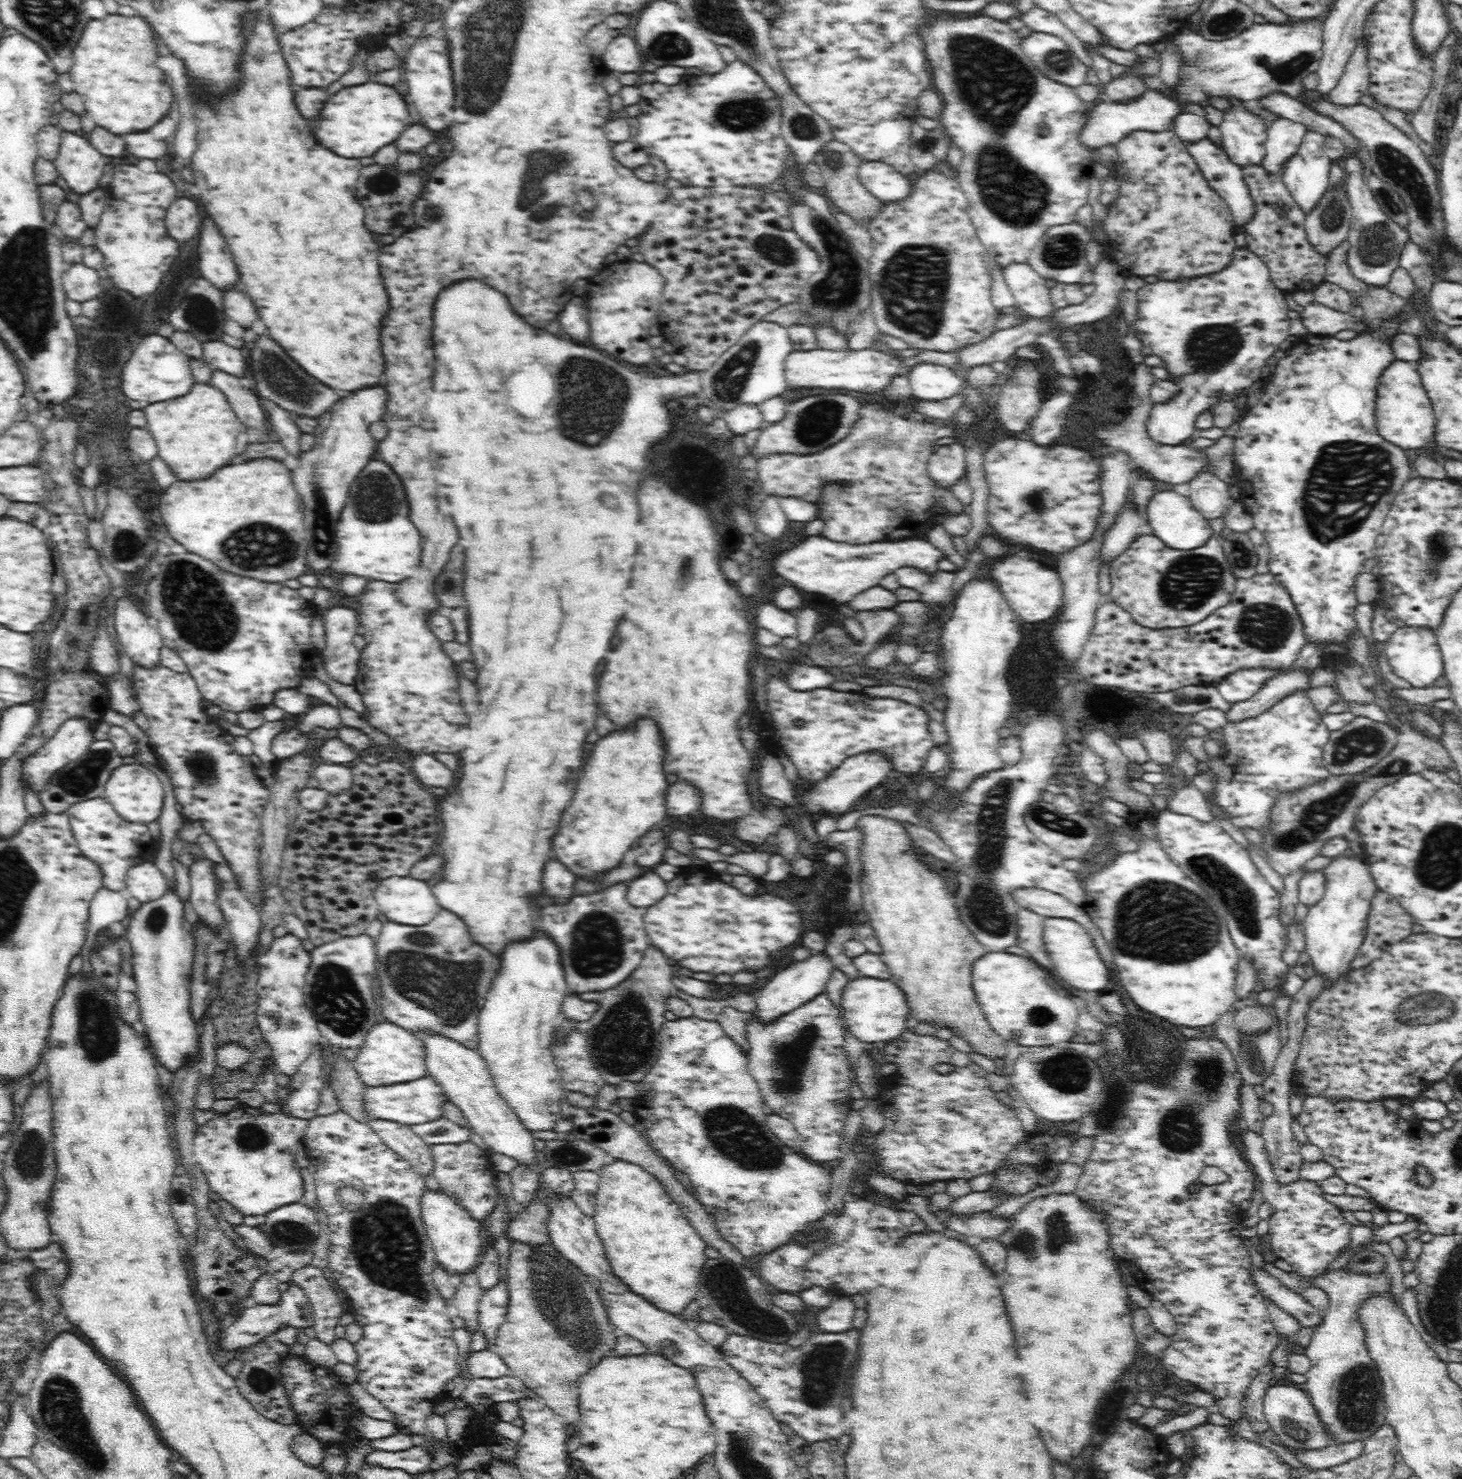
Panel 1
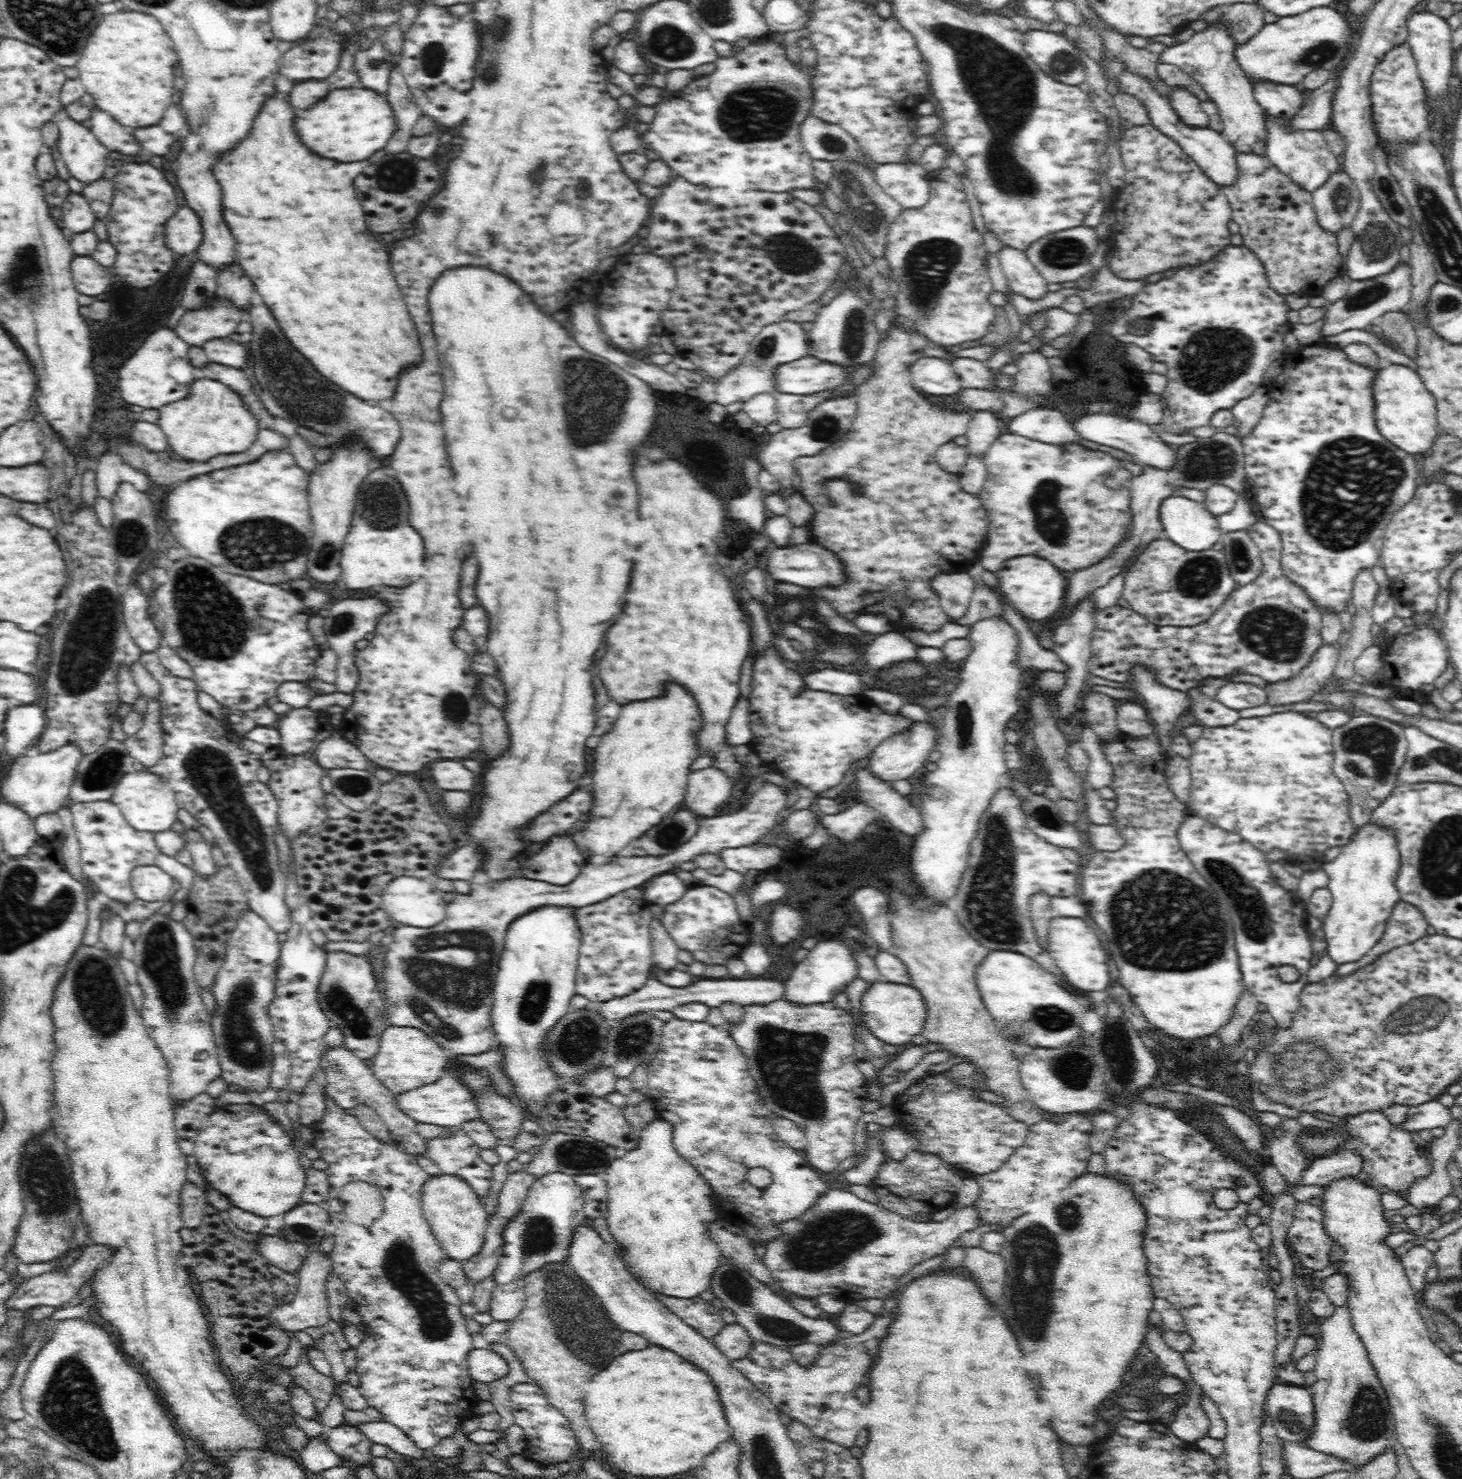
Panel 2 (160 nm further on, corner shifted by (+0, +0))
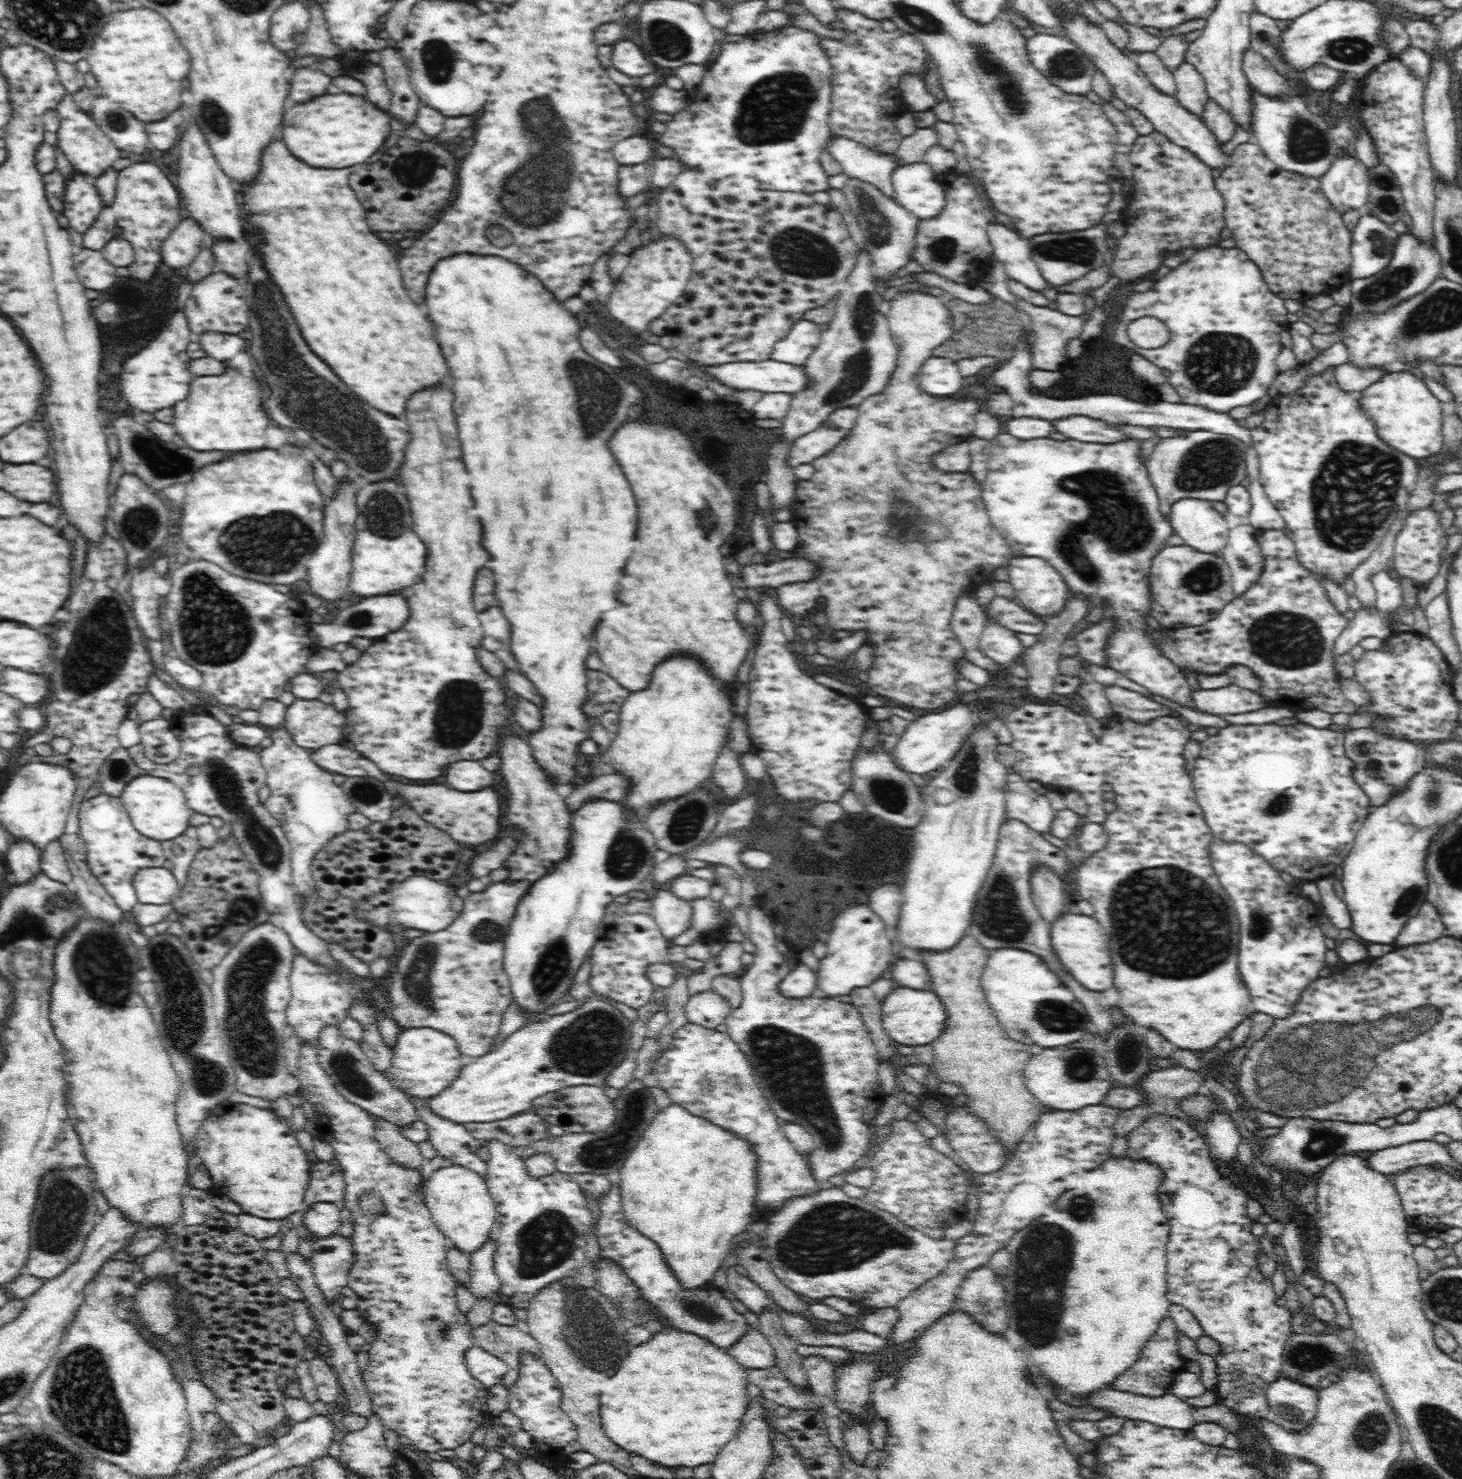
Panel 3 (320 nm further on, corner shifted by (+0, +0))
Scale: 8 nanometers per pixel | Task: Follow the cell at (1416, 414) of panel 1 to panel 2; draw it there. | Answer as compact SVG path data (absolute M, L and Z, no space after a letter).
M1393 363L1385 364L1376 373L1373 382L1374 414L1380 434L1411 455L1422 454L1432 448L1438 436L1437 408L1434 395L1427 390L1418 373L1406 366Z

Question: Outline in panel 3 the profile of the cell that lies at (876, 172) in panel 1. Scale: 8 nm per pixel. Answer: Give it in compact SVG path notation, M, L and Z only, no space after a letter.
M912 163L895 169L891 184L897 202L920 220L938 216L946 204L946 183L938 180L928 163Z

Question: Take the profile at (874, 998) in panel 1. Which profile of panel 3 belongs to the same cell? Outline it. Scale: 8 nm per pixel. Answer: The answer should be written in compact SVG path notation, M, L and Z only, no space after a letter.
M899 987L882 1004L882 1024L890 1034L890 1039L900 1042L900 1045L920 1046L932 1044L944 1032L944 1022L947 1014L942 1001L933 991Z

